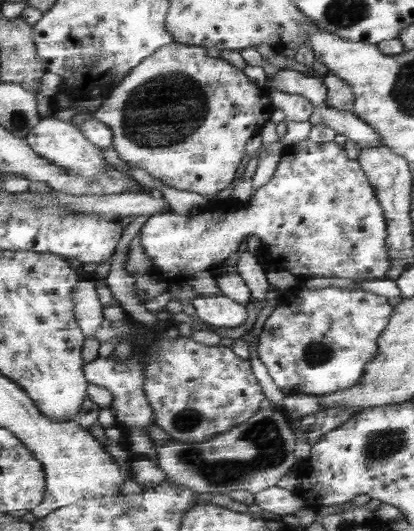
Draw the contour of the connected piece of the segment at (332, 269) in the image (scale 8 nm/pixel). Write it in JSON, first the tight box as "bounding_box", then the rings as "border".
{"bounding_box":[139,140,393,281],"border":[[[311,140],[303,141],[302,143],[295,143],[289,145],[284,157],[281,158],[279,166],[277,166],[277,172],[273,175],[271,182],[260,188],[253,199],[249,200],[245,204],[241,204],[237,200],[225,200],[222,203],[211,205],[201,214],[197,216],[179,216],[171,211],[161,212],[156,215],[148,217],[147,222],[143,225],[139,239],[142,241],[143,248],[146,253],[151,257],[154,264],[154,274],[161,280],[183,280],[187,274],[193,272],[203,272],[203,270],[210,271],[218,264],[221,264],[225,259],[229,258],[243,240],[247,240],[248,236],[256,236],[261,241],[261,248],[266,254],[269,254],[269,263],[275,264],[283,270],[288,270],[291,274],[298,276],[301,280],[309,277],[320,277],[321,278],[349,278],[352,281],[358,279],[384,279],[387,268],[393,264],[388,256],[388,250],[386,250],[386,241],[389,238],[389,230],[386,224],[386,212],[383,210],[382,202],[379,200],[378,192],[375,187],[371,184],[370,178],[363,172],[361,164],[358,160],[351,160],[347,156],[347,150],[343,148],[342,144],[338,144],[334,141],[328,141],[326,143],[312,142]]]}

